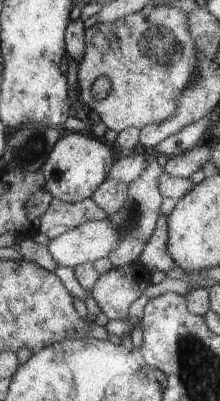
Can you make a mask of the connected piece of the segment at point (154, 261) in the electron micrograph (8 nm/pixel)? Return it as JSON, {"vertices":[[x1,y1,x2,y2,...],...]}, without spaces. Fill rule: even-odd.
{"vertices":[[160,214,151,238,139,256,139,263,146,264,147,268,152,268,152,270,163,270,166,273,177,267,167,254,168,232,168,218,165,214]]}

